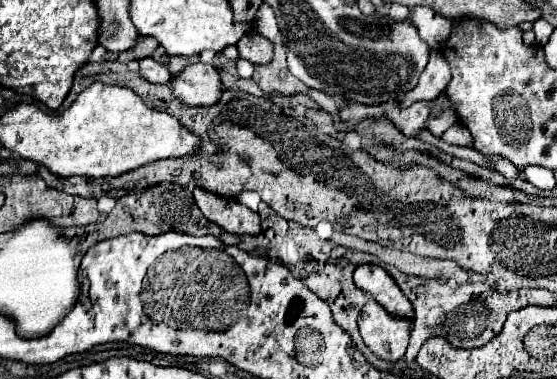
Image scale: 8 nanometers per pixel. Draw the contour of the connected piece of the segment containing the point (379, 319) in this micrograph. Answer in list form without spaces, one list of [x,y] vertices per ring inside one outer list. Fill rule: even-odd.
[[[369,301],[359,315],[359,331],[365,345],[385,361],[399,361],[405,355],[411,323],[407,319],[391,319],[379,303]]]

